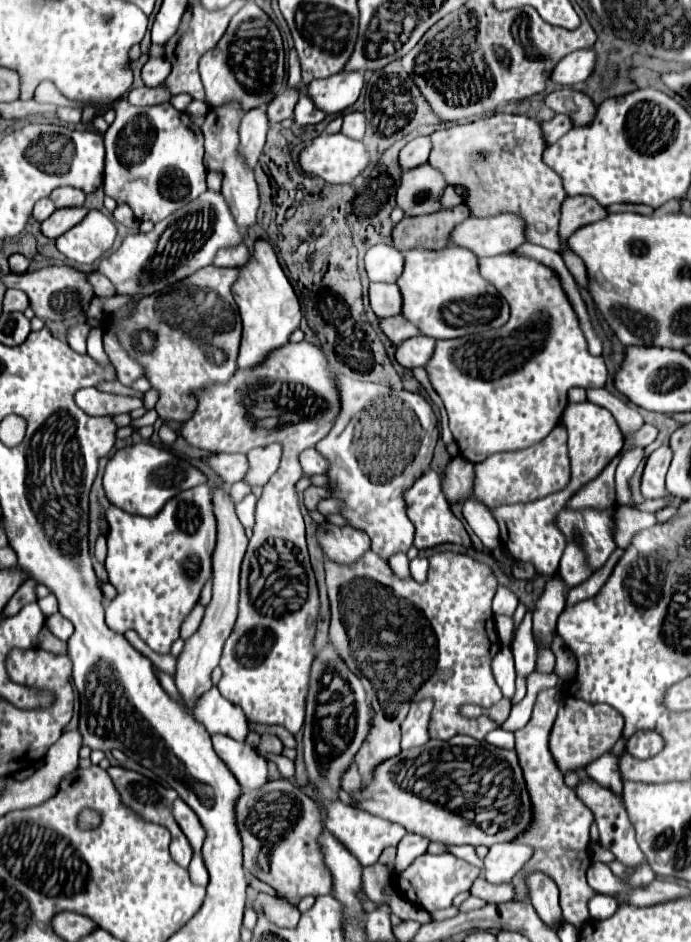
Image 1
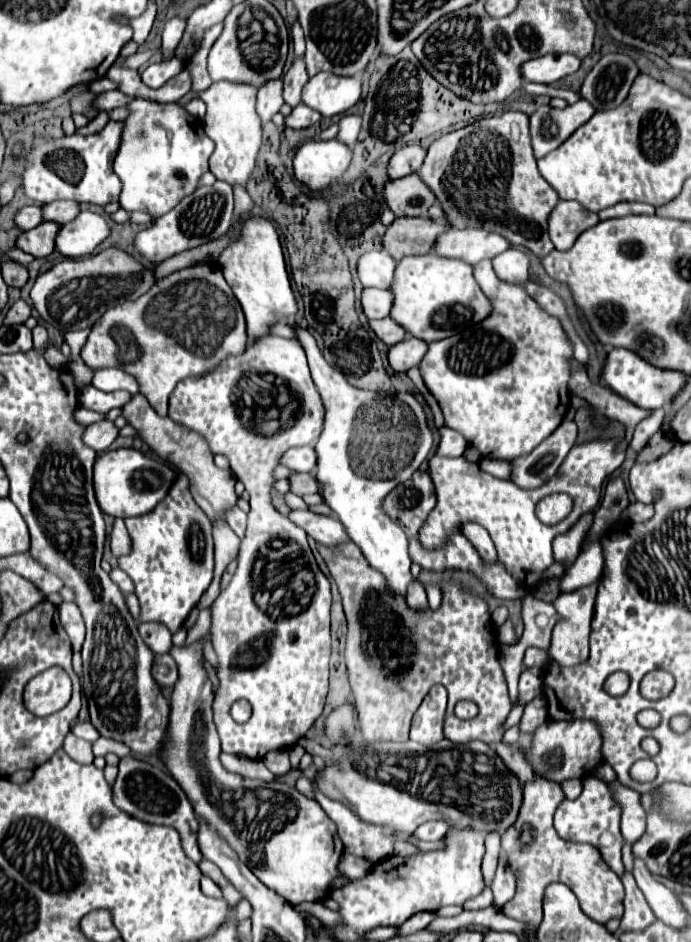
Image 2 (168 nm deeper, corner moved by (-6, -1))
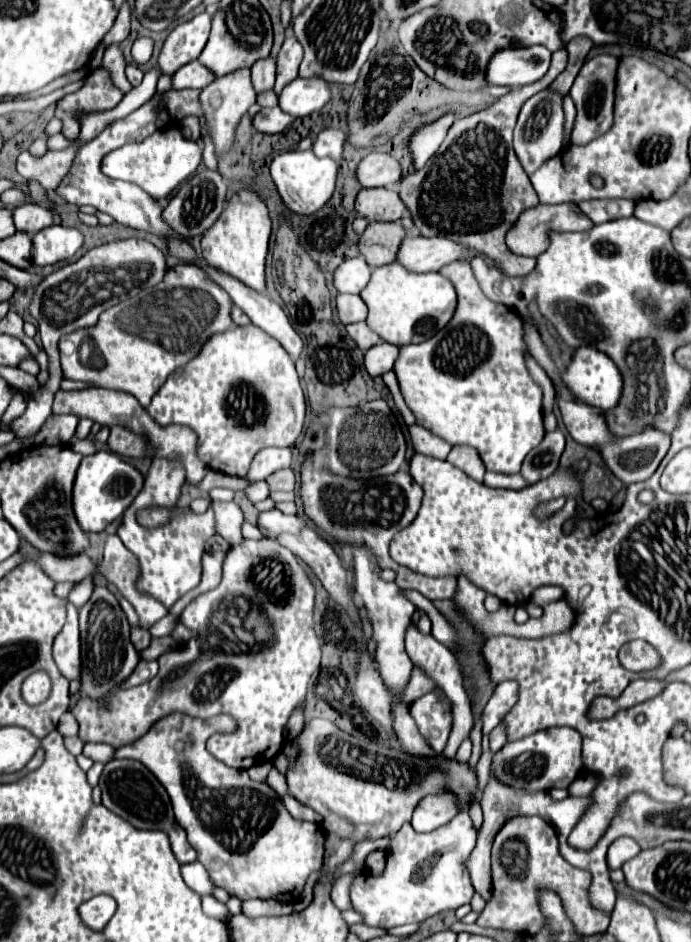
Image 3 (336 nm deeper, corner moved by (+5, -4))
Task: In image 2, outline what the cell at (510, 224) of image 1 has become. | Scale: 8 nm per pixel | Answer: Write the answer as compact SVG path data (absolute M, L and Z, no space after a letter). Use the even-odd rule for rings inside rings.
M449 229L435 243L437 255L463 259L471 265L483 259L493 259L507 249L511 249L511 243L507 243L505 237L485 229Z

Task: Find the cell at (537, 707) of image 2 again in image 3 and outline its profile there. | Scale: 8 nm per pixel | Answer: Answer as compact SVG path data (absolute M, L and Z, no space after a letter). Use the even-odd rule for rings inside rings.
M500 724L498 728L494 728L490 732L490 750L492 752L498 752L504 744L506 744L506 732L504 732L504 726Z

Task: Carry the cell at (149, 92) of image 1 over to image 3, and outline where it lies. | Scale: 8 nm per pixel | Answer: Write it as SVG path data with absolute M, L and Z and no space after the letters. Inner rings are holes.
M198 60L182 66L174 76L174 90L182 90L182 88L204 88L208 86L212 80L216 80L216 76L212 76L212 72L208 72L208 68L202 68L202 64Z

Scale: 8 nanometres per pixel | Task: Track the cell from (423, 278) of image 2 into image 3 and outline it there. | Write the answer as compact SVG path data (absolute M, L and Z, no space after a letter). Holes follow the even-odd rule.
M398 262L374 268L370 282L366 284L360 298L368 306L366 324L376 332L384 342L394 346L416 344L432 338L442 330L456 310L456 290L452 282L438 272L416 274L402 268Z

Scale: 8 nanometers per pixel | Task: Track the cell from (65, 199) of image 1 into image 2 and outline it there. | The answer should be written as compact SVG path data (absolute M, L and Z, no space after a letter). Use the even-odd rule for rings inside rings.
M57 199L53 203L43 205L43 219L45 221L57 221L57 223L69 223L79 215L79 203L77 201L63 201Z

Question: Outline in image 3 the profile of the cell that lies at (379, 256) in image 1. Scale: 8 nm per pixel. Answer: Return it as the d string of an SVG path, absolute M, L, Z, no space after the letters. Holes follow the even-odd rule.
M362 256L350 258L342 262L334 272L334 286L344 294L360 294L360 290L368 284L372 268L366 264Z

